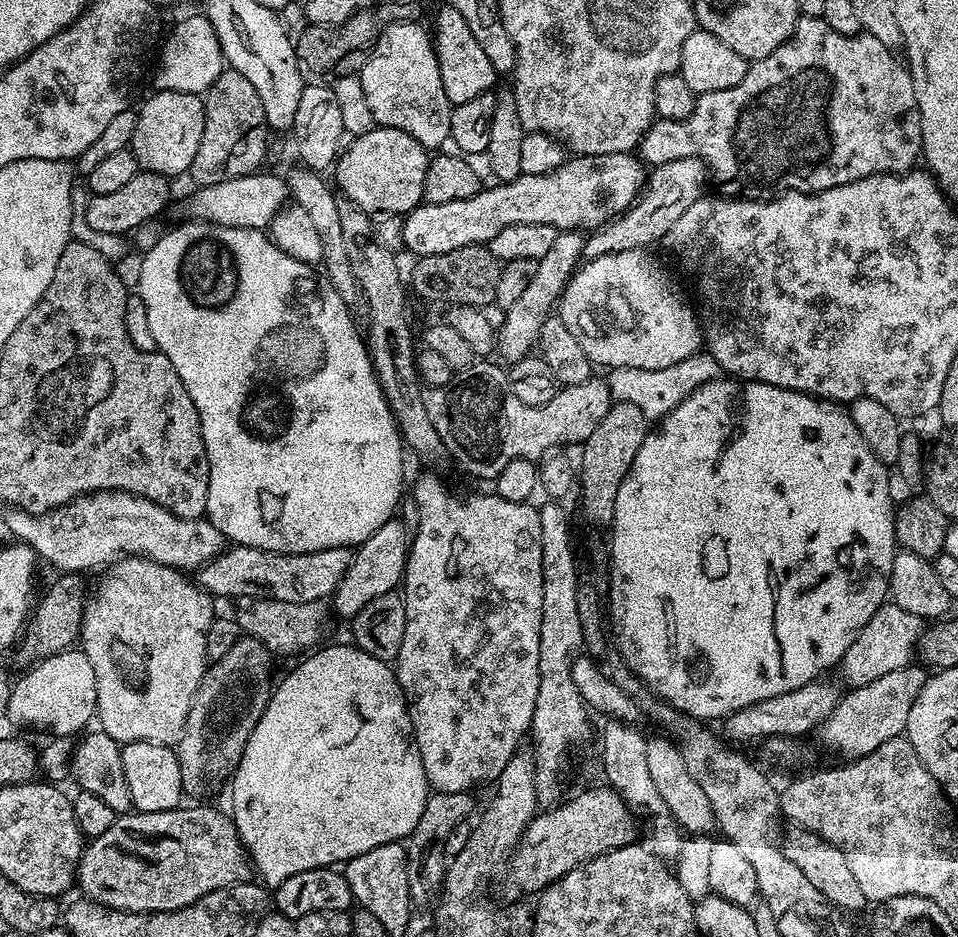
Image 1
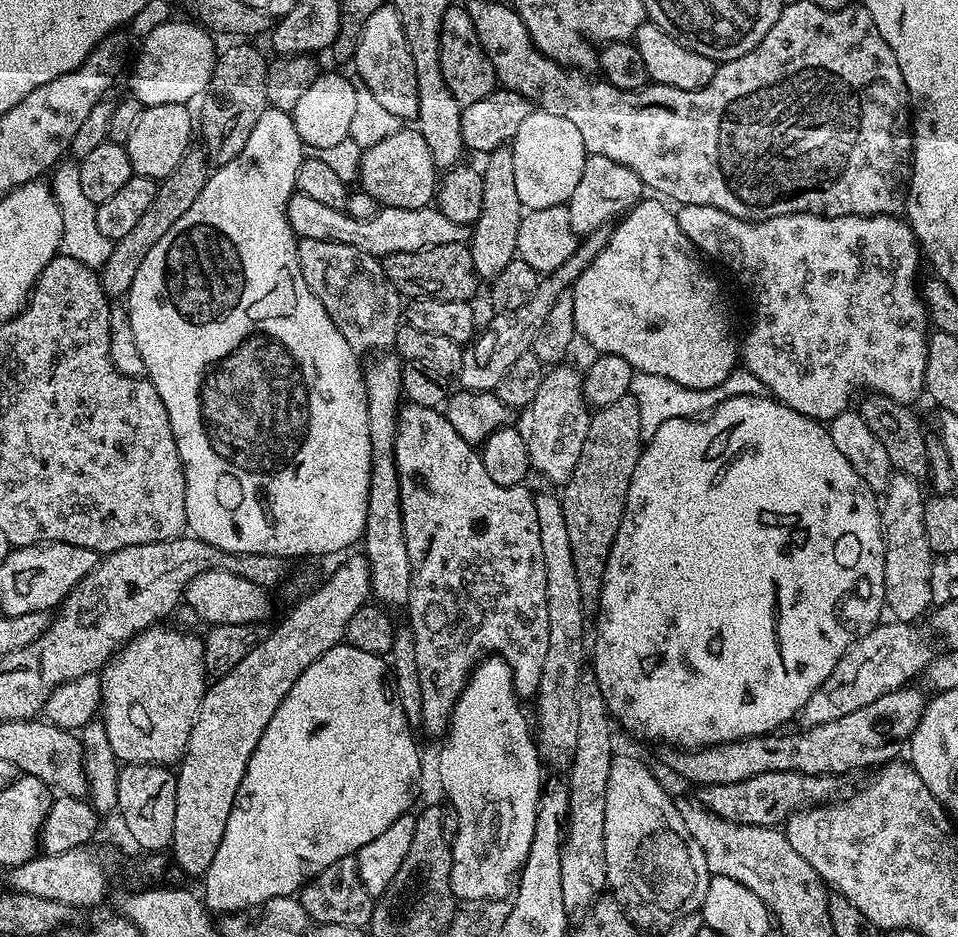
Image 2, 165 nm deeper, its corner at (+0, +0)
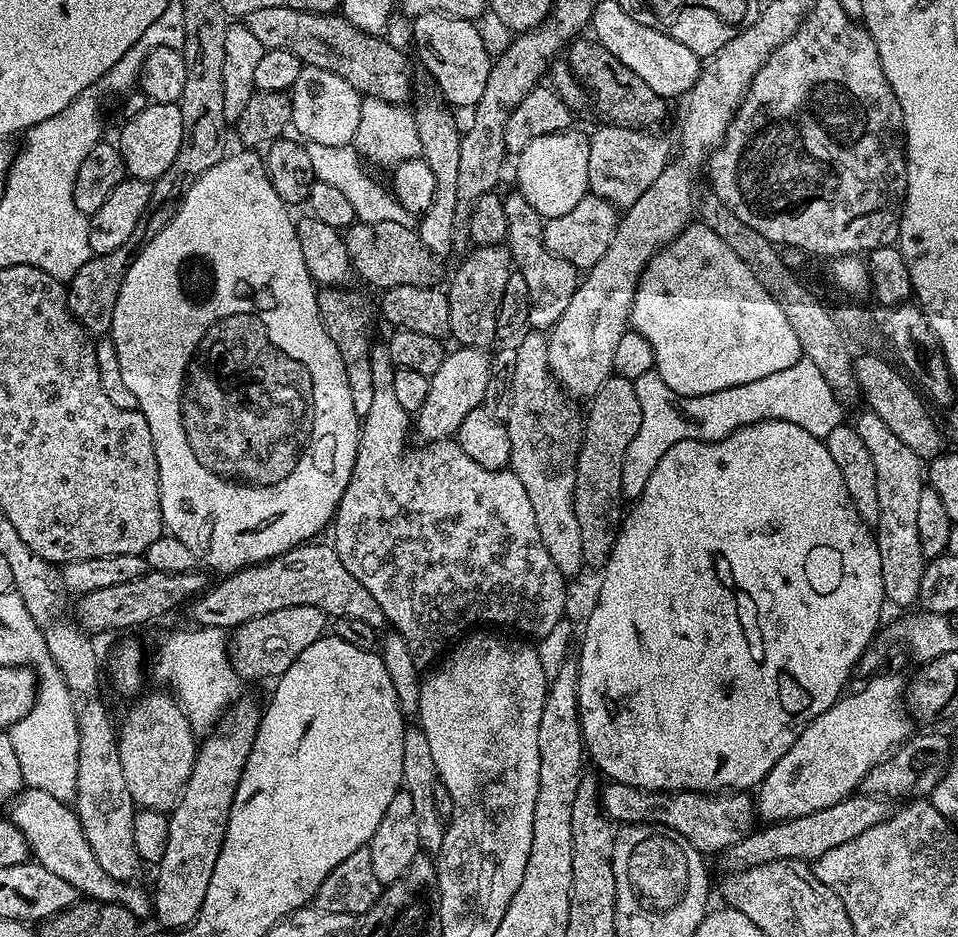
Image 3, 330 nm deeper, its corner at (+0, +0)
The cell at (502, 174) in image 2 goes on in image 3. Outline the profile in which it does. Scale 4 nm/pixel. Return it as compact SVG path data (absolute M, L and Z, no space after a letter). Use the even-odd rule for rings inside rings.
M504 244L494 246L473 247L472 253L461 262L452 276L452 281L446 284L448 301L450 302L450 336L456 339L457 345L465 348L487 349L492 339L497 339L496 319L498 318L498 306L502 306L502 290L506 290L506 282L514 271L512 256L508 253Z

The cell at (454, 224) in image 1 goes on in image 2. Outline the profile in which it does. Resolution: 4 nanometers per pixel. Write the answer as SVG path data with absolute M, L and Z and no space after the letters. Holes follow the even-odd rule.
M299 190L293 192L288 200L288 221L293 234L300 240L318 238L318 242L342 242L346 246L358 246L358 250L377 258L430 246L459 244L467 241L470 236L465 225L450 222L450 218L446 218L446 214L439 212L435 206L414 210L381 207L374 218L359 220L343 208L326 206Z

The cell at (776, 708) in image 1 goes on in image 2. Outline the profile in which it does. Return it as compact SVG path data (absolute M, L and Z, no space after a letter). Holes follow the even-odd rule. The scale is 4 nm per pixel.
M881 622L865 636L857 636L838 666L834 666L830 678L806 698L806 706L800 708L798 717L805 729L838 722L838 718L846 718L846 714L859 710L861 706L870 706L870 702L882 698L882 694L905 687L925 671L934 657L931 642L916 629L915 623L889 623Z

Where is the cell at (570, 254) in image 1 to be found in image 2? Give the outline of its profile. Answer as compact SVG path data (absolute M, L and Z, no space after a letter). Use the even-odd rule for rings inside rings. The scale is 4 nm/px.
M589 155L582 166L582 178L578 178L574 194L570 194L567 200L570 226L578 234L587 234L596 228L605 227L614 216L619 217L640 203L645 192L644 183L638 174L634 174L634 170L630 170L630 166L622 166L610 158Z

